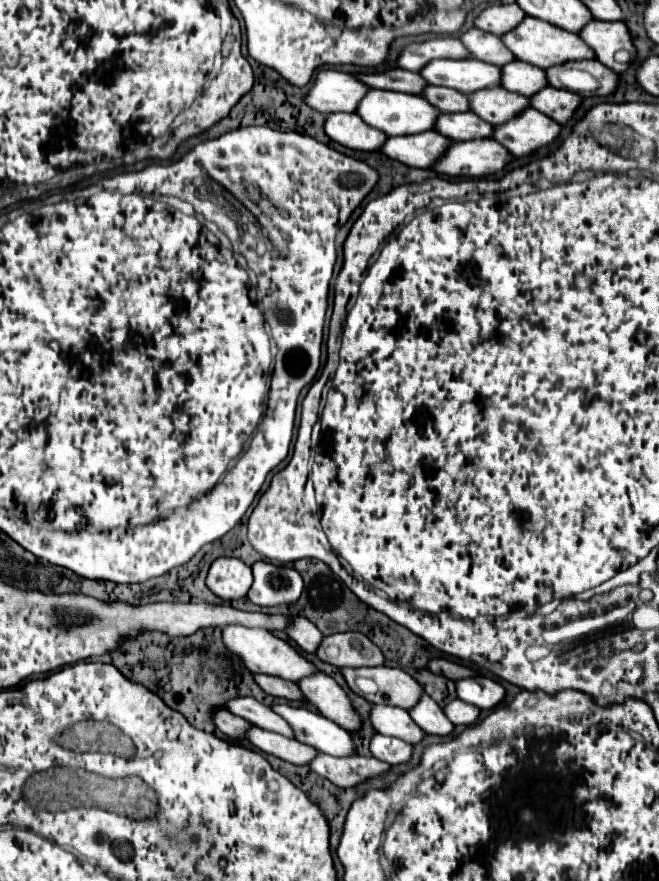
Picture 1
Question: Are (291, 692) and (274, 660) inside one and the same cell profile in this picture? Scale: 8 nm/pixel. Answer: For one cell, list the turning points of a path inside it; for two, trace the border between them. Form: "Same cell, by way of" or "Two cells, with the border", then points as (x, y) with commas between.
Two cells, with the border (254, 675), (262, 674), (267, 676), (276, 676), (277, 678), (282, 678), (283, 680), (290, 680), (291, 682), (298, 683)

